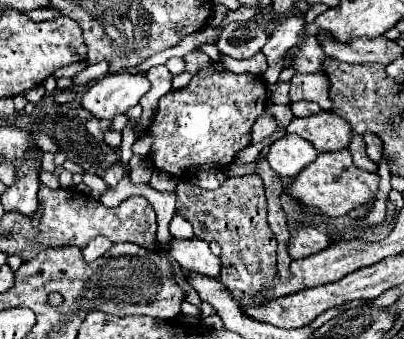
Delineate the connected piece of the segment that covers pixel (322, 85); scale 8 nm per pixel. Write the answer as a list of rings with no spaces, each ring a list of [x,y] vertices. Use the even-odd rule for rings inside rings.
[[[296,73],[290,81],[289,96],[291,100],[299,101],[302,98],[310,101],[318,101],[322,109],[330,111],[330,99],[328,99],[328,79],[324,73]]]

